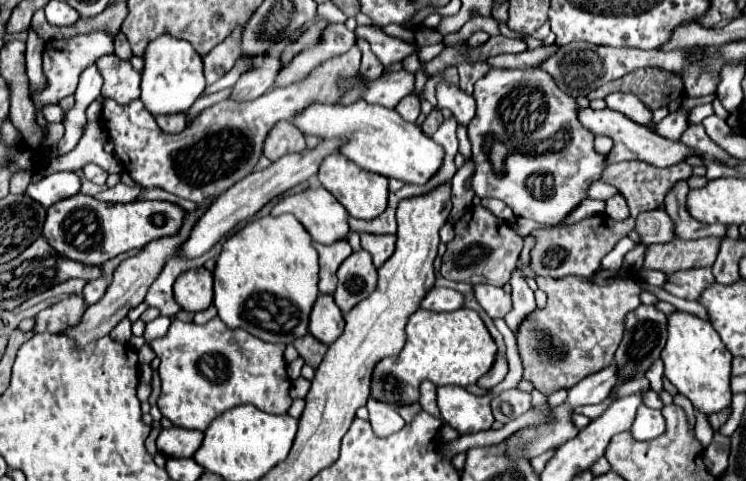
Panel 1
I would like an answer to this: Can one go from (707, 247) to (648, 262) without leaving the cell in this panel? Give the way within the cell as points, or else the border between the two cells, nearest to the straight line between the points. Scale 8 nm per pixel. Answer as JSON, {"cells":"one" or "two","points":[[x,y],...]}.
{"cells":"one","points":[[671,249]]}

